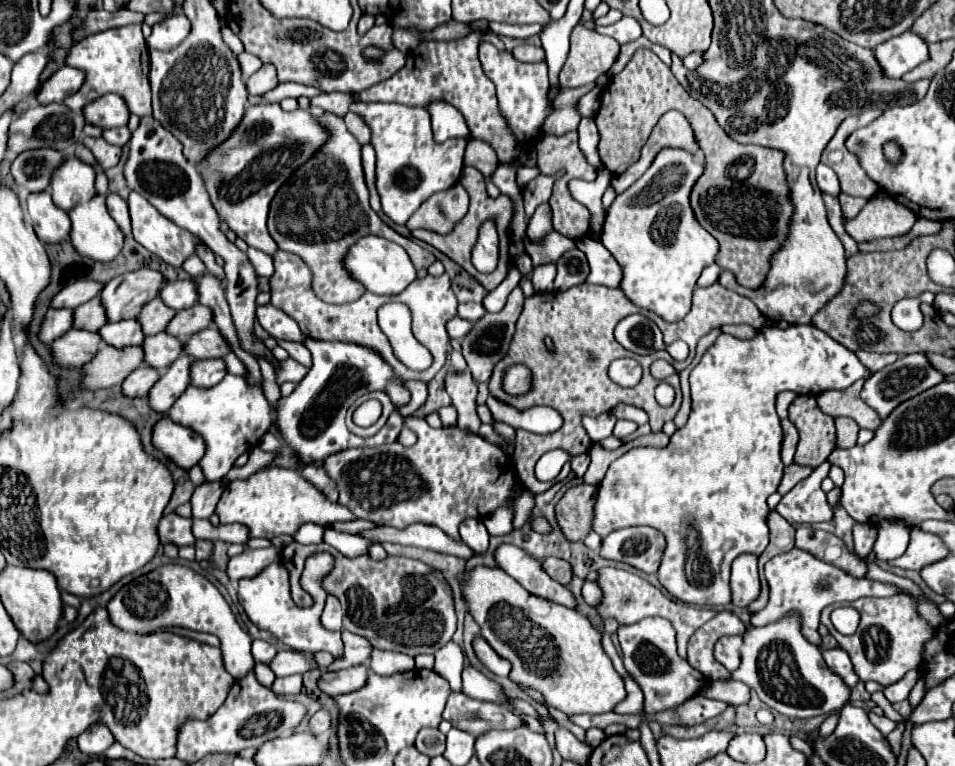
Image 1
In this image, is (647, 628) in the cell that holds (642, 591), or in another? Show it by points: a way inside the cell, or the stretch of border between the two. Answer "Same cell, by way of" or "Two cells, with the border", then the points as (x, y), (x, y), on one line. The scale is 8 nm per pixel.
Two cells, with the border (620, 627), (633, 625), (646, 617), (658, 616), (668, 619), (677, 633), (677, 650), (683, 658), (687, 658)

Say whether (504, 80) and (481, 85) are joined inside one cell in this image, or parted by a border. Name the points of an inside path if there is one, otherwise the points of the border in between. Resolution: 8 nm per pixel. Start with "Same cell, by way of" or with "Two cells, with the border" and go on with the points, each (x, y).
Two cells, with the border (480, 43), (479, 60), (482, 69), (488, 76), (488, 79), (495, 85), (498, 107), (514, 134)

